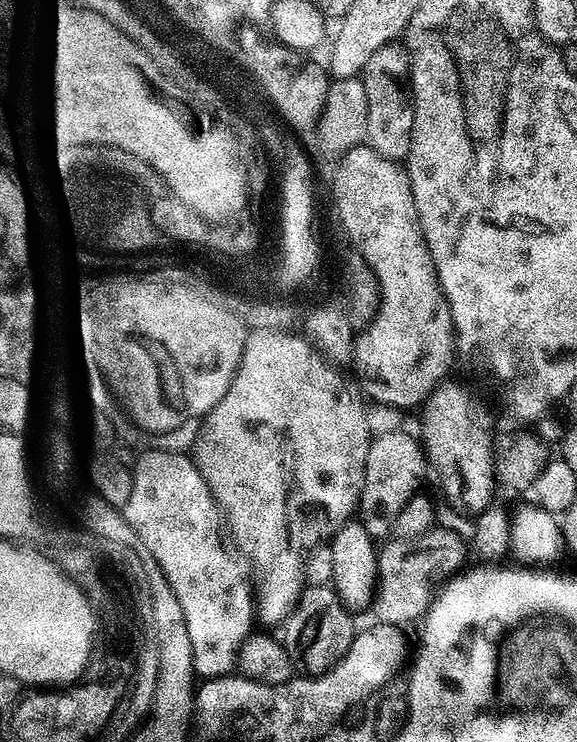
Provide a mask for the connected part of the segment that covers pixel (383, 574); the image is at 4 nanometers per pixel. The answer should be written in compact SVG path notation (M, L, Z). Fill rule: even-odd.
M439 530L416 543L408 538L395 539L389 539L389 544L385 548L383 545L376 557L376 590L370 611L382 624L415 625L432 605L438 589L465 567L464 544L454 533Z

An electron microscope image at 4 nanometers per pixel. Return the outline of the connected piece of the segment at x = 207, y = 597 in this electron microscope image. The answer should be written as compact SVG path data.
M203 473L199 476L140 476L140 480L134 480L130 502L122 510L124 519L132 532L138 534L142 546L146 546L150 554L154 554L154 562L158 562L170 590L174 590L174 598L178 598L178 606L182 606L186 631L190 634L194 670L200 678L229 675L237 667L241 649L253 635L252 623L258 620L254 580L253 577L252 580L248 577L249 565L235 560L228 553L228 548L224 545L225 529L222 527L221 517L220 520L216 517L221 512Z

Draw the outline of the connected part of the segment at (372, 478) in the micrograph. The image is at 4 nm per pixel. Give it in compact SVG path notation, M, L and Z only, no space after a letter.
M384 432L373 435L372 445L366 454L364 467L364 489L360 491L358 505L359 519L374 516L372 499L376 496L376 488L380 491L380 508L389 512L389 517L394 518L410 502L410 498L421 491L420 479L430 472L430 465L421 441L416 440L408 432Z

